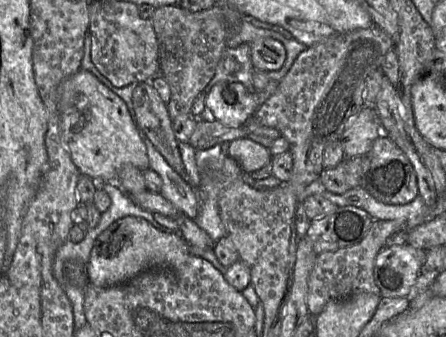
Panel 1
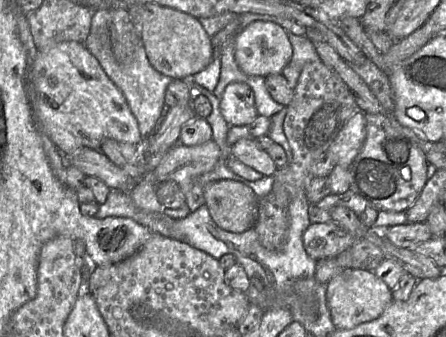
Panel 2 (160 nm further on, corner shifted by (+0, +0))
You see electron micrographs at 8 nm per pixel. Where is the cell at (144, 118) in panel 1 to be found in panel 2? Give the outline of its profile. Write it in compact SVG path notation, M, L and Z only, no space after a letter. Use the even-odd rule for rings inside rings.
M236 180L206 183L203 196L211 218L221 229L243 233L254 227L259 197L246 184Z

